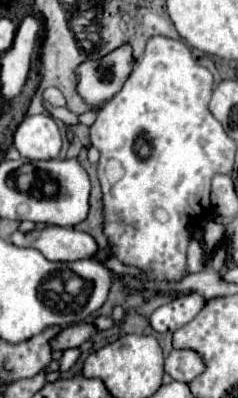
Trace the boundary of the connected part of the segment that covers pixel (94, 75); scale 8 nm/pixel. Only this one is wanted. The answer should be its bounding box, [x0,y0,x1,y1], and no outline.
[76,45,134,109]

